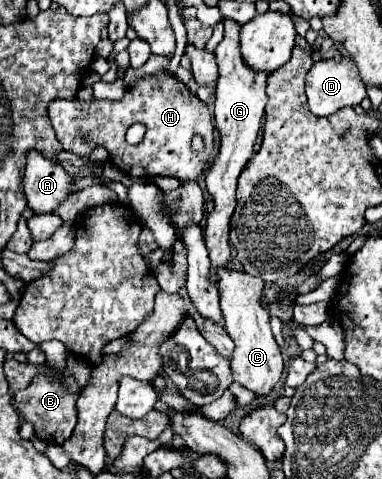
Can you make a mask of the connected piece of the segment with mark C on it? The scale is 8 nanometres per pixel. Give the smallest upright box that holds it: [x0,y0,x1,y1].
[218,269,284,395]

